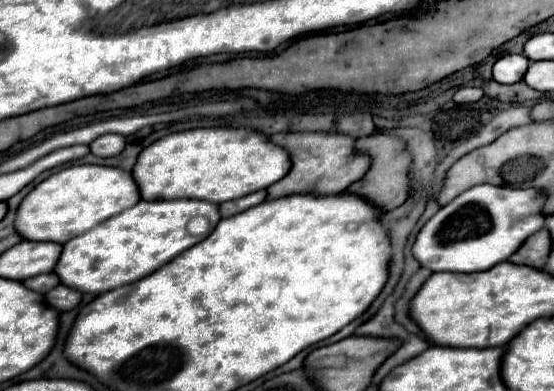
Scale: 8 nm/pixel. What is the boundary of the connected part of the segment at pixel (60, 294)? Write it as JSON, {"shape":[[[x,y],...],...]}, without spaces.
{"shape":[[[57,285],[55,289],[51,289],[47,295],[45,295],[45,301],[49,307],[57,309],[57,311],[71,311],[79,305],[81,301],[81,293],[77,293],[75,289],[71,287],[65,287],[65,285]]]}

